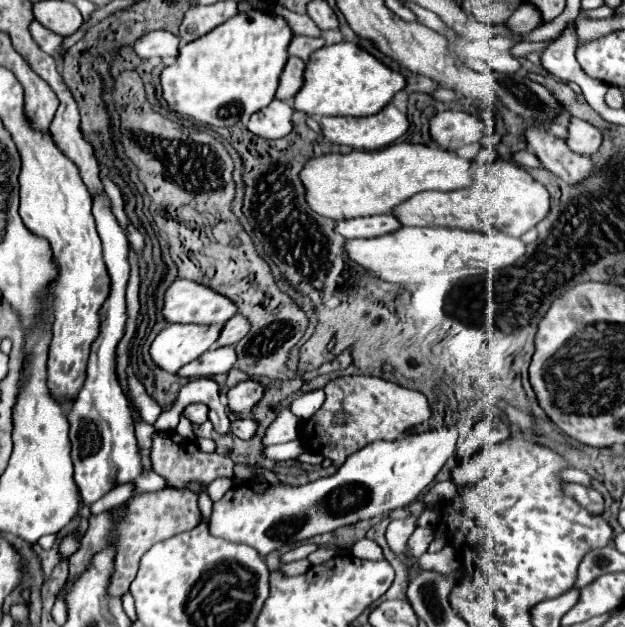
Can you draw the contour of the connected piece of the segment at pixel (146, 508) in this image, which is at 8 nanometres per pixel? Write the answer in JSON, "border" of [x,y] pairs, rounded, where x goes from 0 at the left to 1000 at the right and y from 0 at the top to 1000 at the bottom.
{"border":[[[259,778],[250,785],[237,785],[227,788],[221,794],[214,794],[205,804],[205,820],[198,826],[198,833],[189,839],[189,887],[186,887],[186,903],[182,903],[182,919],[176,928],[179,951],[195,951],[198,944],[205,944],[208,928],[214,925],[218,912],[221,912],[221,900],[224,890],[256,861],[275,858],[288,848],[307,845],[320,836],[320,813],[317,813],[317,788],[307,781],[282,781],[282,778]]]}

